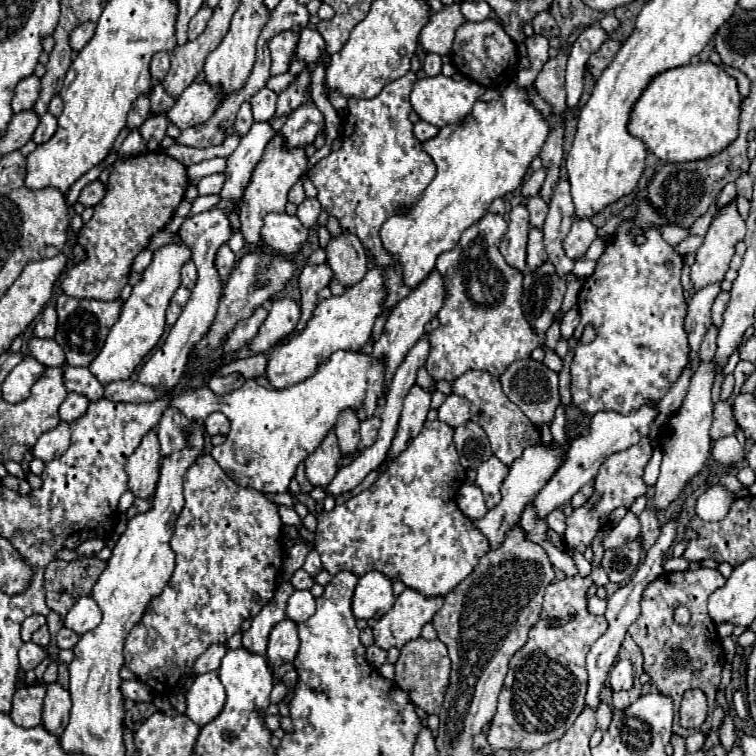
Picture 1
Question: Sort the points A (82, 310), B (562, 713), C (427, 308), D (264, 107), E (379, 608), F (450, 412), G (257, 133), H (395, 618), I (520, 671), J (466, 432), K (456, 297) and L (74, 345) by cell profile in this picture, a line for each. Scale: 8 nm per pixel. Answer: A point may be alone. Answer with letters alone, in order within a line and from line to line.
A L
B I
C
D
E
F
G
H
J
K

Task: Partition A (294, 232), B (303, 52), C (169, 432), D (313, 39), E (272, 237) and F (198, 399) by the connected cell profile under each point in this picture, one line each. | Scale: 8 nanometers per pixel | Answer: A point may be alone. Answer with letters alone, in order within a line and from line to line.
A E
B D
C
F

